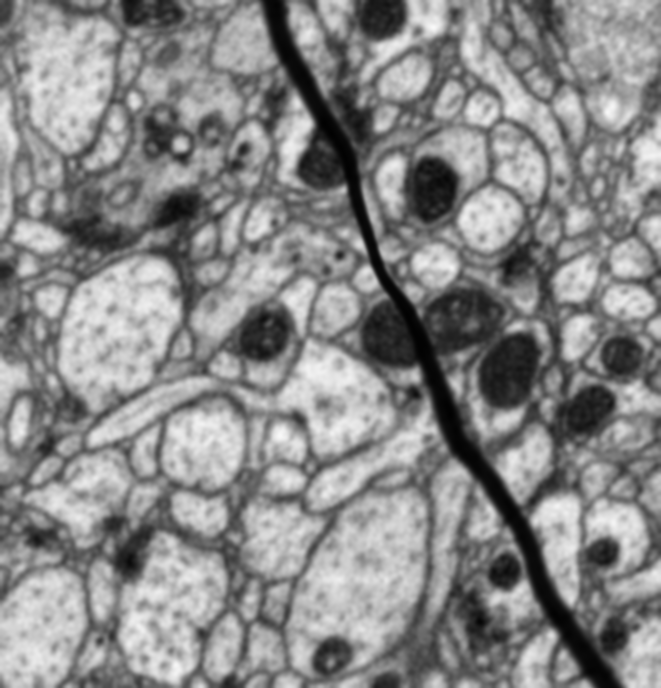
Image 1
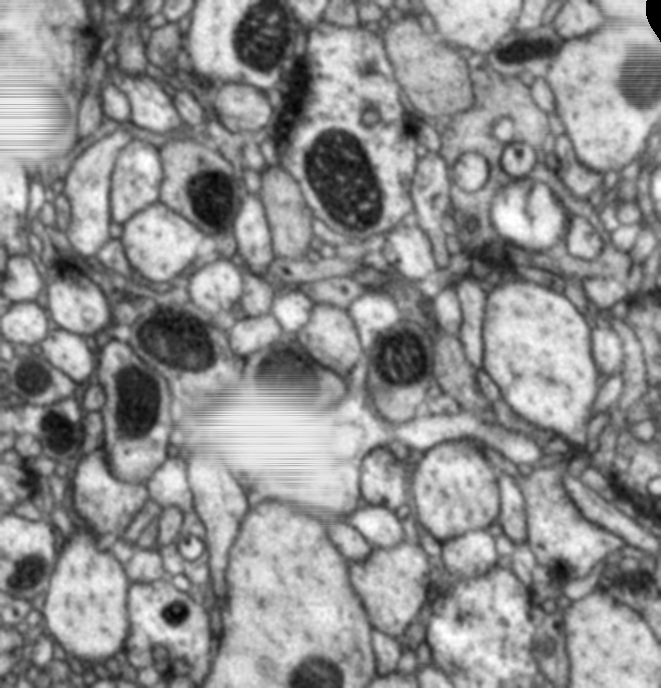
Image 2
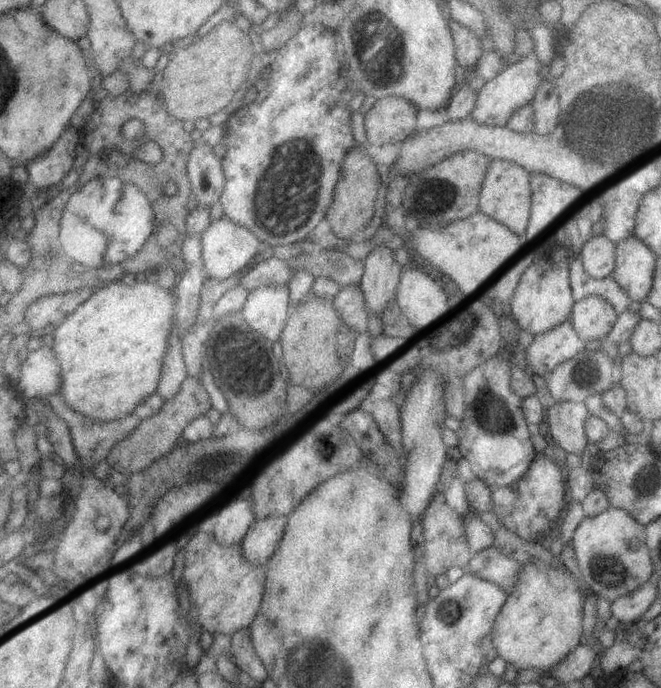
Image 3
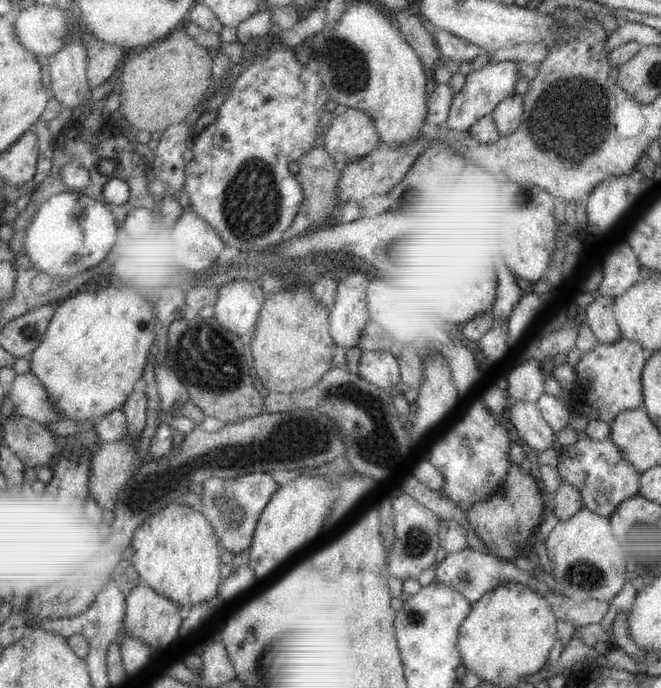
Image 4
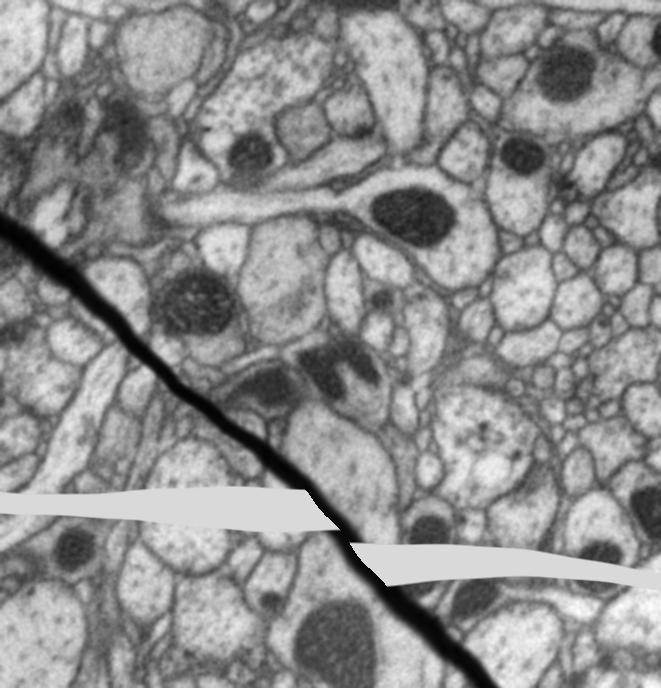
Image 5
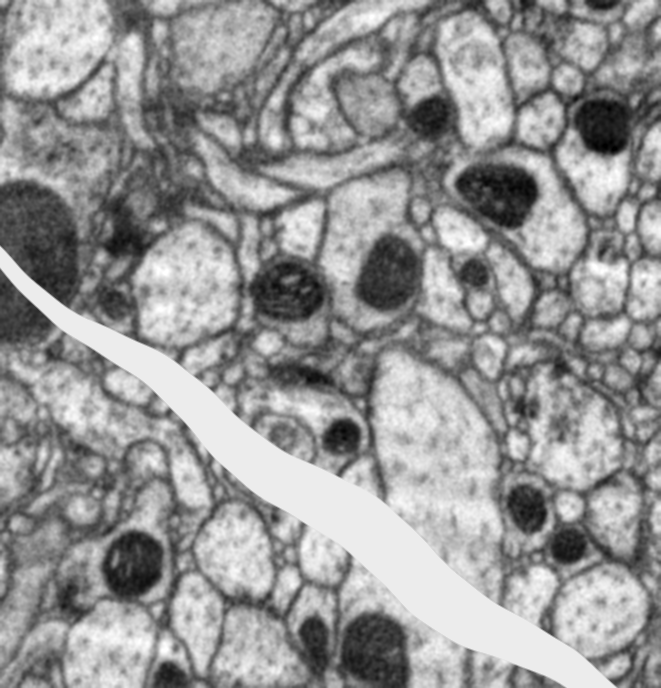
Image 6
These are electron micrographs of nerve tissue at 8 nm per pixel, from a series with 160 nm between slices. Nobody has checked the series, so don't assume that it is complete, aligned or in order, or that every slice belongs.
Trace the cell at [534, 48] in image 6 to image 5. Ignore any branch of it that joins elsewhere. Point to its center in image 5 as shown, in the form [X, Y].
[447, 110]

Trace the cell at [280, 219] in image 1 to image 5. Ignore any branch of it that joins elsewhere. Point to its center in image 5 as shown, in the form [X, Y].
[197, 176]

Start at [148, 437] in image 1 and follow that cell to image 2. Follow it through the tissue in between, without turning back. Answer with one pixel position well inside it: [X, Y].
[510, 504]

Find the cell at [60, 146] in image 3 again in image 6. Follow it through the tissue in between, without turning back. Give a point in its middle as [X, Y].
[94, 102]

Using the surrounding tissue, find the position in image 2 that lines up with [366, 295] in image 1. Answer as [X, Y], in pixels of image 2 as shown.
[308, 331]

